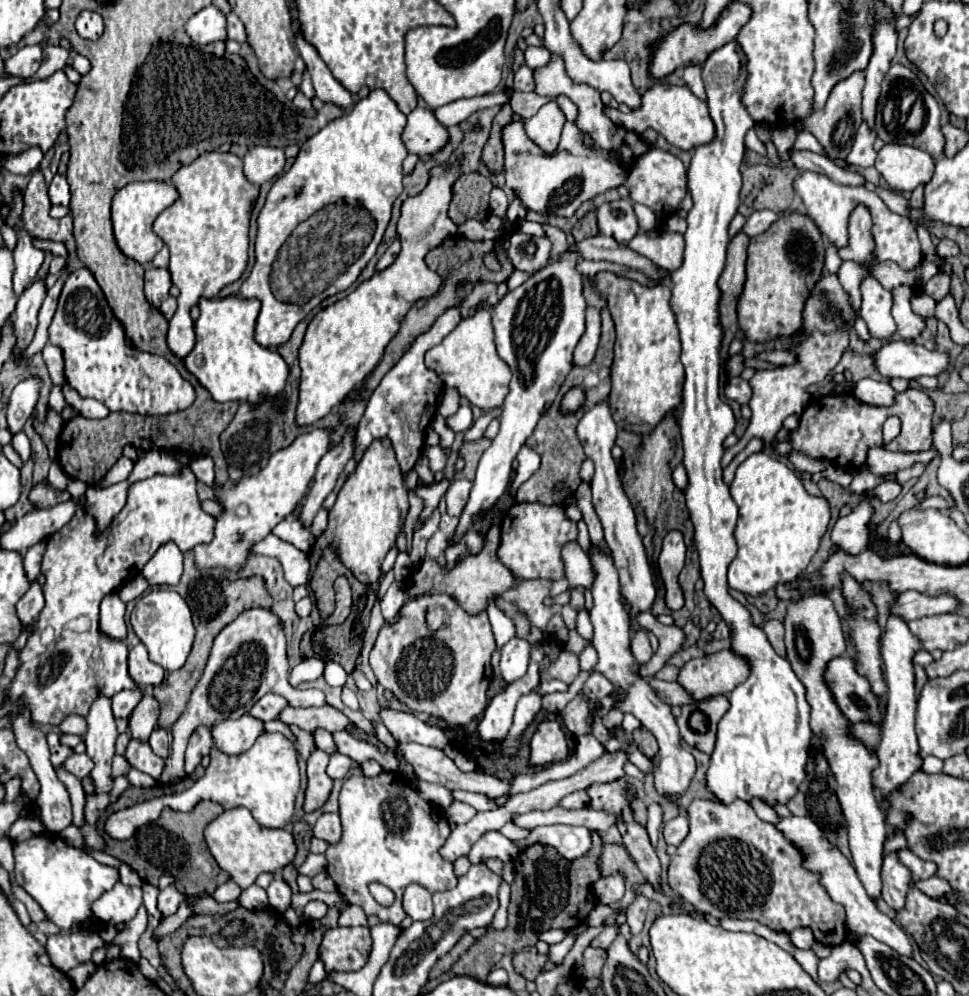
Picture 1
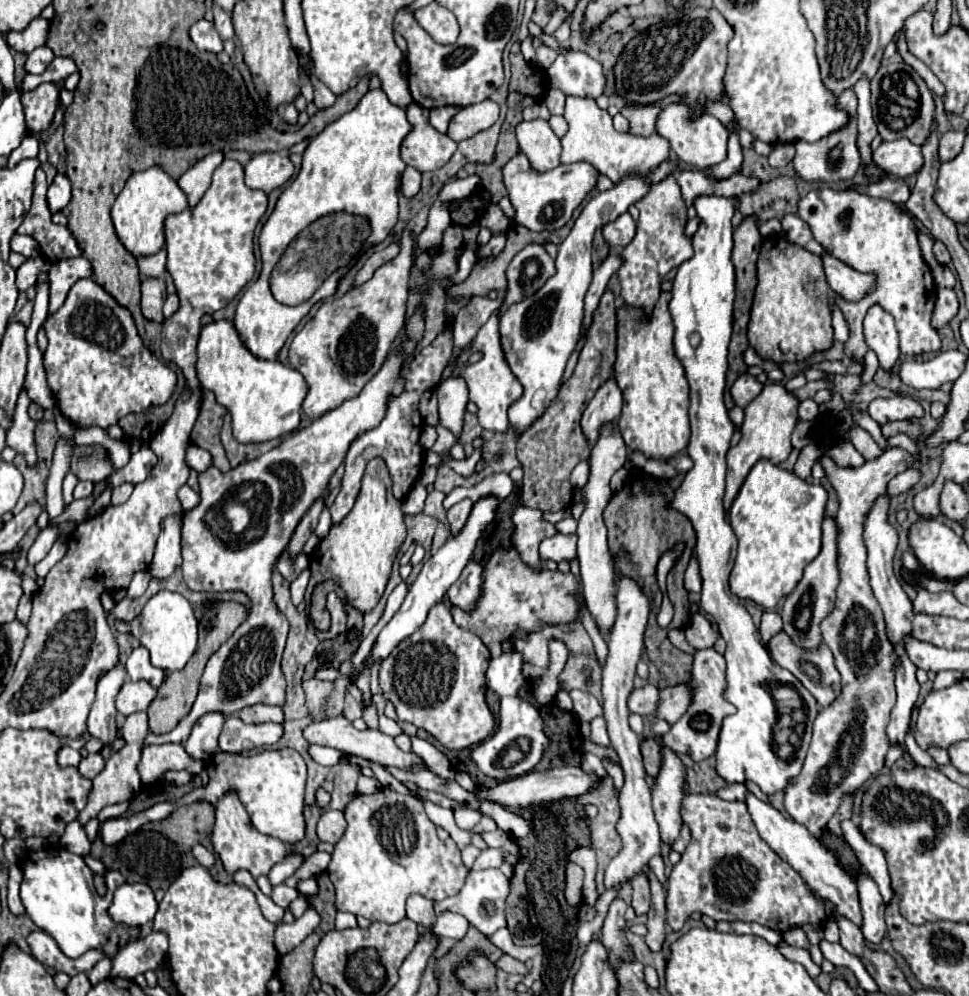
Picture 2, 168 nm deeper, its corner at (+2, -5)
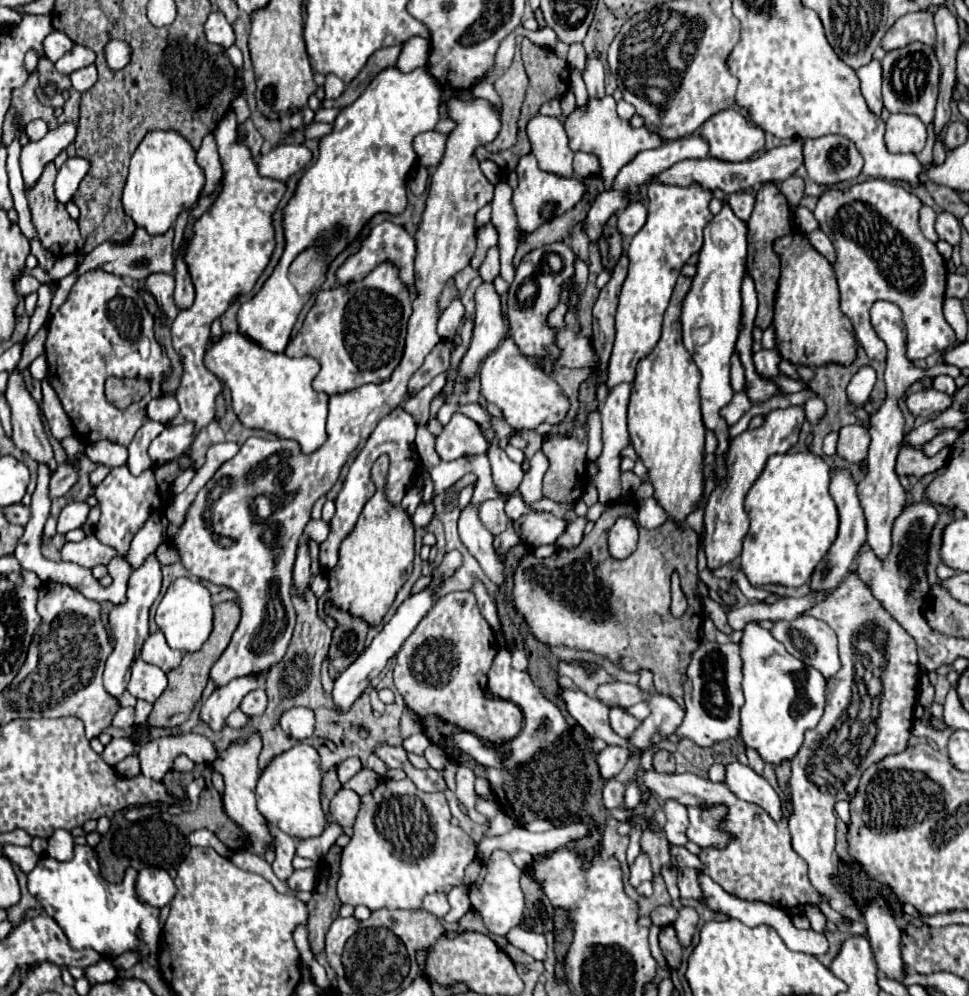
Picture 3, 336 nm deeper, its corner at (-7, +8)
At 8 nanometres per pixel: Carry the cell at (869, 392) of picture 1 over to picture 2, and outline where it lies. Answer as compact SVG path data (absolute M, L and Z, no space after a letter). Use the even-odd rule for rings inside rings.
M892 395L892 397L880 397L870 401L868 413L876 423L884 425L888 421L920 419L924 415L924 409L918 401L914 401L908 395Z

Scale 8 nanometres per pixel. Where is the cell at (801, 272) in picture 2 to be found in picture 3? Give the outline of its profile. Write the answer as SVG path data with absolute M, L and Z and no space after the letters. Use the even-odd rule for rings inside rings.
M799 232L777 240L775 252L781 256L781 280L773 324L781 356L795 366L809 368L819 368L831 362L843 366L853 364L857 360L857 338L851 320L839 310L839 288L833 266L815 252Z

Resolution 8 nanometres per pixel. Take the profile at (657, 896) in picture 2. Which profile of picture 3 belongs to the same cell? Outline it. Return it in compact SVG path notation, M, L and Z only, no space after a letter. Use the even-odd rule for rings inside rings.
M665 926L659 932L659 944L663 950L663 956L667 958L667 964L671 970L677 970L681 966L681 944L677 942L677 934L673 926Z

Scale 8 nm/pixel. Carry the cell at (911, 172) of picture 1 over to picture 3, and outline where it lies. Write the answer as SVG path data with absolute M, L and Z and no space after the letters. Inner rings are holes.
M891 114L887 120L885 144L889 152L899 154L919 154L925 148L927 130L925 124L915 114Z

